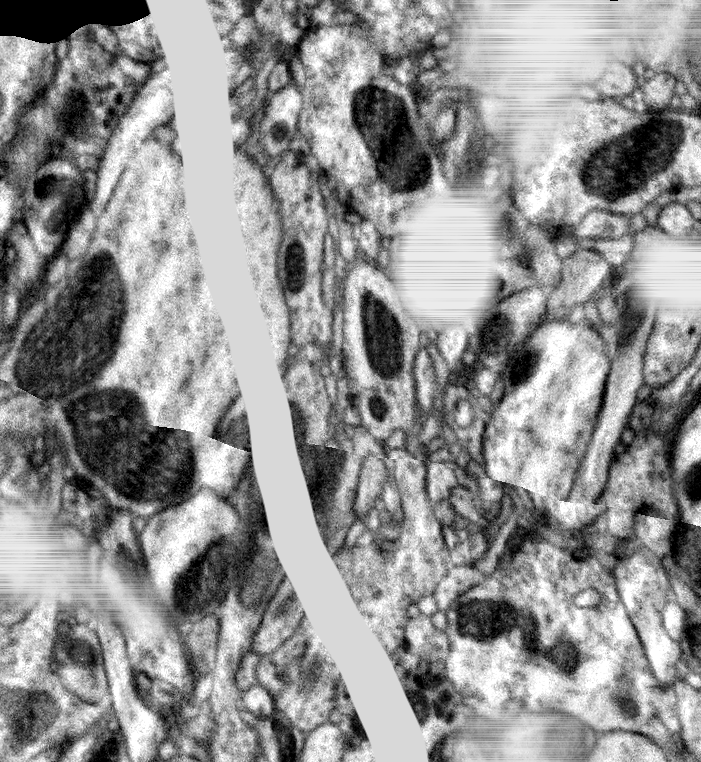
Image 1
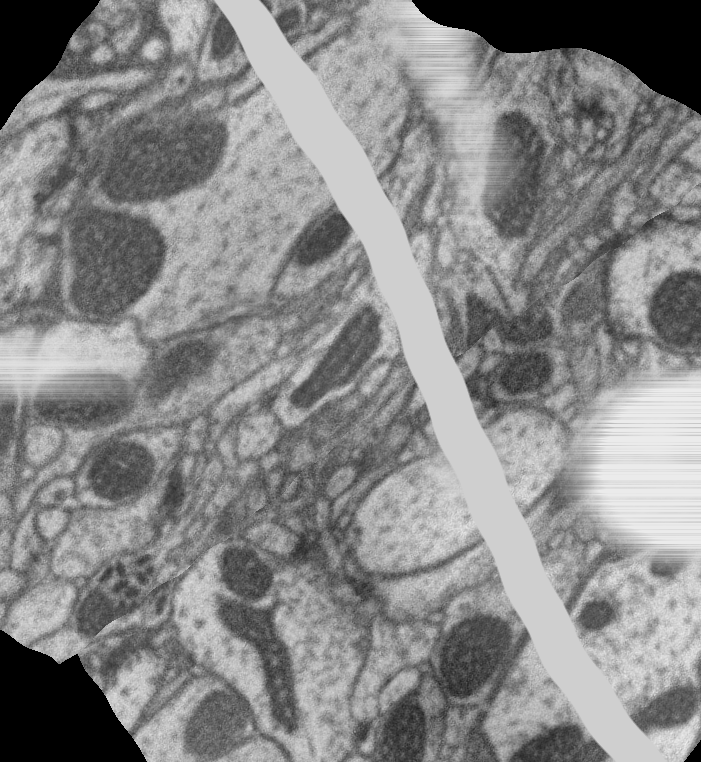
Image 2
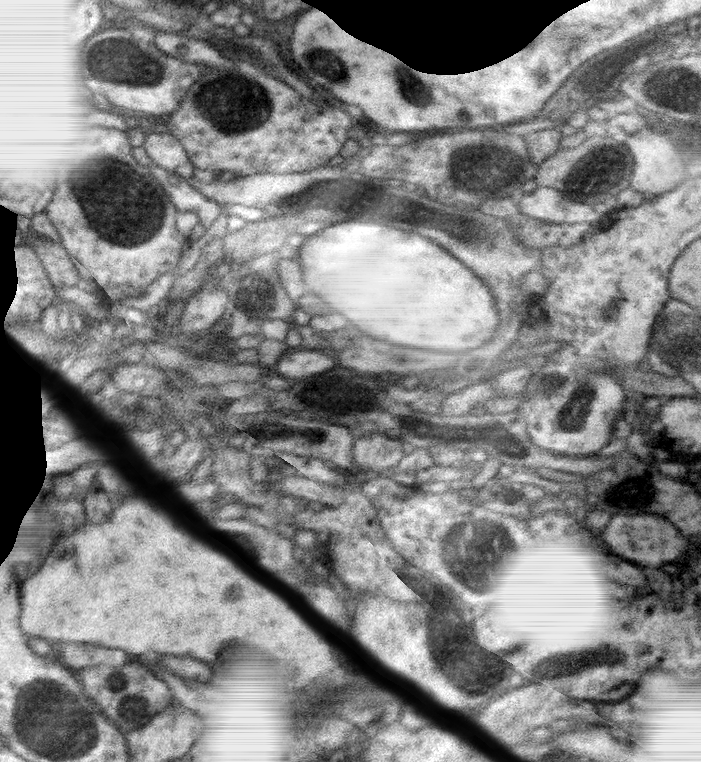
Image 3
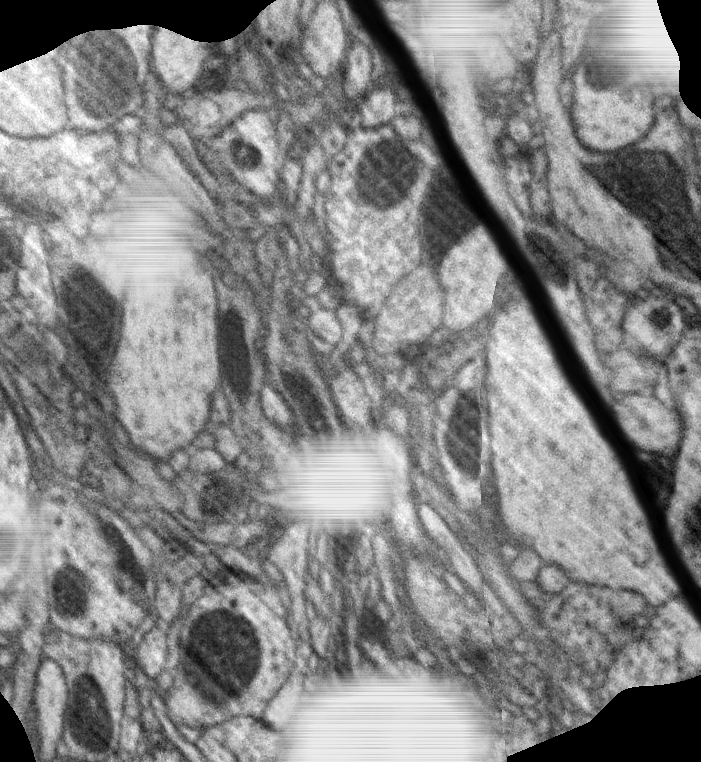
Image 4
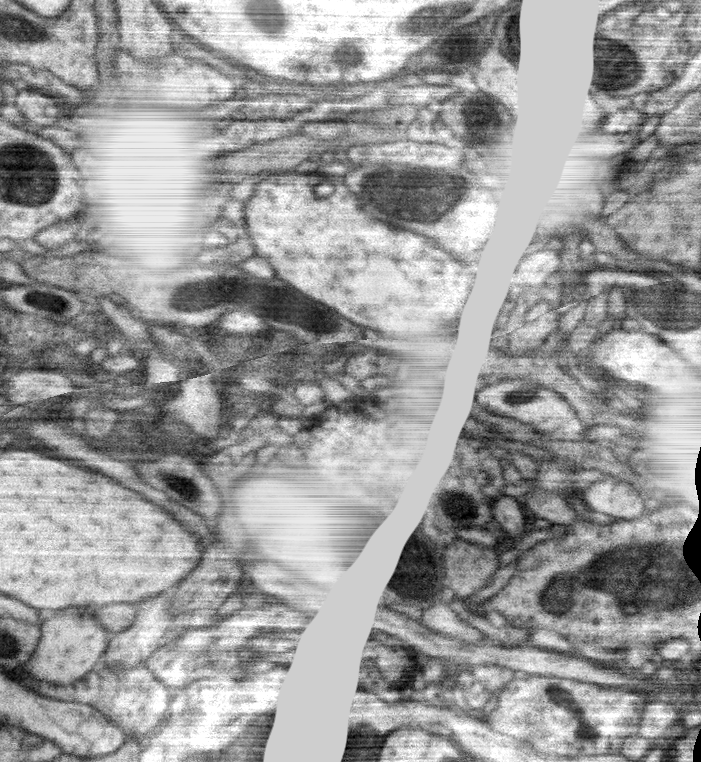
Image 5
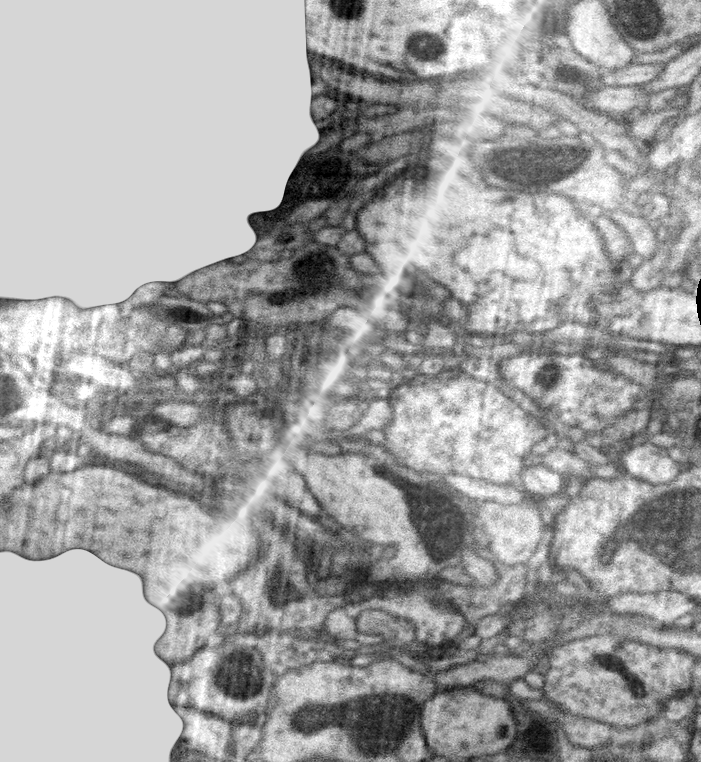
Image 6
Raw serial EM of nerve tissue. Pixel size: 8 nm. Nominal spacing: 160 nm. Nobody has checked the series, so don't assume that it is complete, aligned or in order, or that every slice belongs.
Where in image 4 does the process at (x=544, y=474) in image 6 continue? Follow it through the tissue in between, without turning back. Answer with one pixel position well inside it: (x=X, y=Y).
(x=378, y=108)

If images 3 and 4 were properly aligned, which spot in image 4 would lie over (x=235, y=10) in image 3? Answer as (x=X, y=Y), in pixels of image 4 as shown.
(x=0, y=644)

